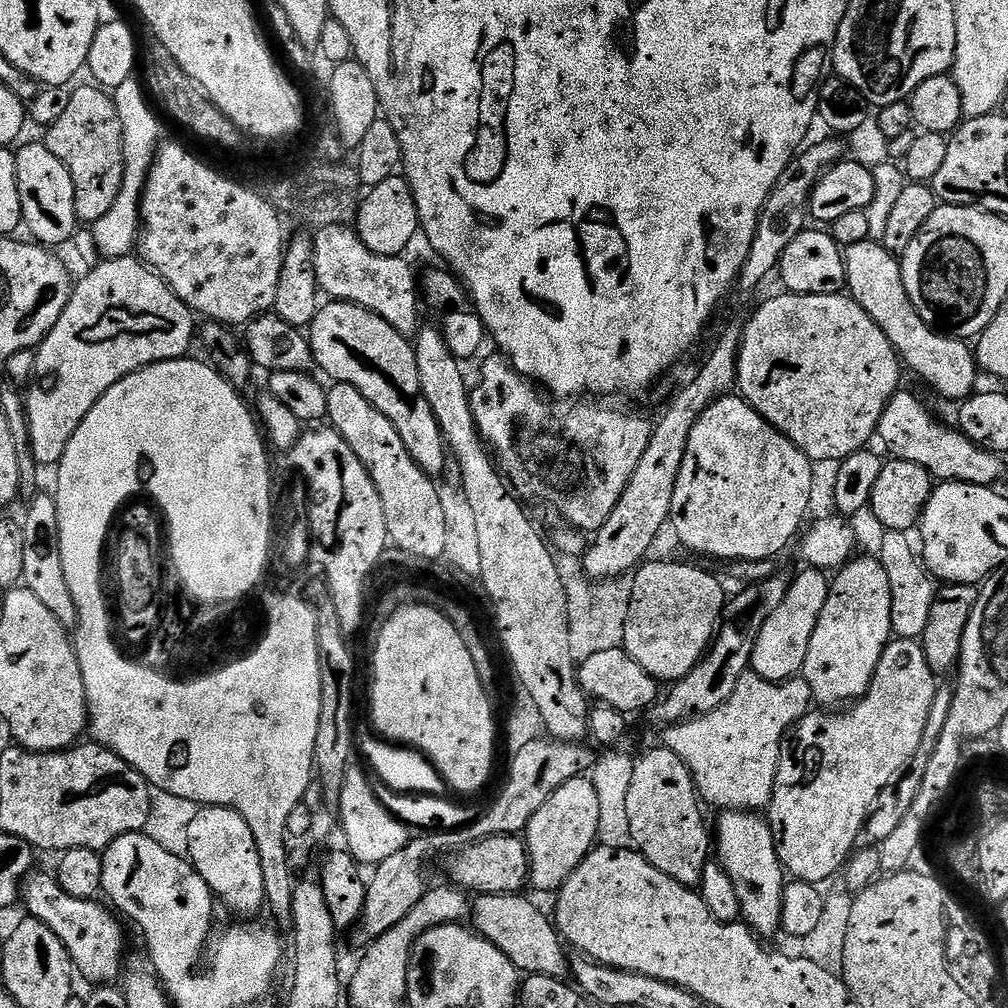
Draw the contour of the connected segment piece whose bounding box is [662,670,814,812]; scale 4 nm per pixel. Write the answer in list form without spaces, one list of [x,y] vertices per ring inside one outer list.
[[[749,670],[742,674],[742,678],[738,678],[734,694],[730,694],[730,698],[726,698],[726,702],[718,706],[718,710],[665,727],[662,744],[673,751],[689,768],[699,799],[705,805],[713,804],[716,810],[730,812],[764,810],[772,801],[772,787],[778,774],[780,747],[784,744],[784,738],[801,718],[808,715],[813,704],[810,686],[802,678],[777,682],[762,678],[758,673]]]

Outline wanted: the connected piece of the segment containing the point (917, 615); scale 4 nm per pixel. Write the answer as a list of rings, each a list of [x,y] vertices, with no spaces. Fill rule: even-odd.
[[[884,530],[879,534],[881,536],[878,559],[886,570],[886,578],[890,578],[892,635],[901,640],[919,641],[926,630],[926,621],[930,619],[930,606],[934,606],[934,598],[938,591],[937,585],[934,583],[932,573],[924,567],[923,559],[918,555],[913,537],[909,533]]]

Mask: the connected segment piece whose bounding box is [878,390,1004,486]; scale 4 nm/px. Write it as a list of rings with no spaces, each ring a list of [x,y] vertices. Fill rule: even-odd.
[[[901,390],[892,395],[886,410],[882,410],[878,440],[884,443],[883,451],[888,451],[889,457],[914,462],[940,482],[957,480],[967,484],[992,486],[997,483],[995,480],[1002,479],[1004,464],[1000,460],[1003,459],[995,452],[979,448],[969,436],[952,428],[932,420],[931,414],[924,409],[923,402],[914,393]]]

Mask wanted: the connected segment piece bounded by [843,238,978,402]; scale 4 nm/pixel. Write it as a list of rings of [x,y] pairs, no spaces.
[[[869,238],[854,246],[843,249],[846,266],[847,295],[878,322],[882,334],[890,338],[903,367],[908,368],[920,380],[925,380],[934,391],[948,400],[963,401],[973,395],[978,365],[973,349],[965,341],[937,332],[914,310],[910,294],[906,294],[904,275],[900,269],[900,260],[884,249],[883,243]]]

